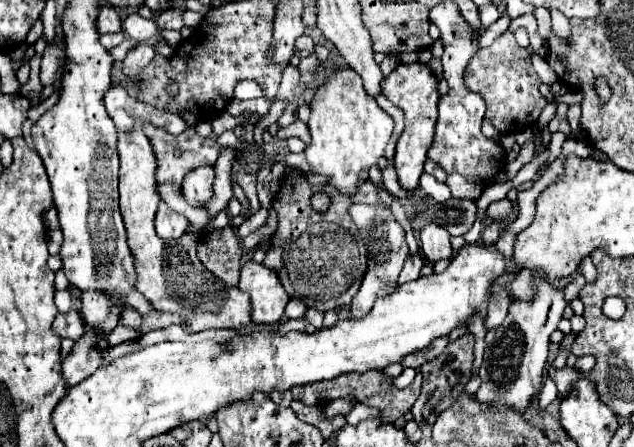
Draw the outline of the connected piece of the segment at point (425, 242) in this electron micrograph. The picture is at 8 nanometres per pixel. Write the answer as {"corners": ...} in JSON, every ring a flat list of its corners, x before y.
{"corners":[[428,223,420,231,420,249,430,263,450,259,452,257,450,233,446,233,446,229,440,227,438,223]]}

